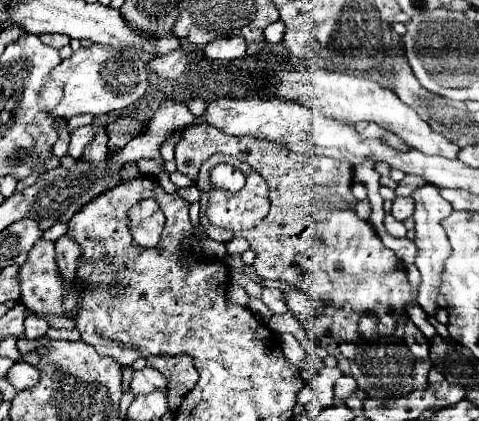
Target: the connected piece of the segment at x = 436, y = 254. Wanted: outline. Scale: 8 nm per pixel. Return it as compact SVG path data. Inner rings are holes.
M427 184L423 188L417 188L413 192L413 200L415 200L415 214L413 214L413 220L415 220L415 244L417 244L417 258L415 258L415 266L417 270L421 272L421 286L419 286L419 304L421 308L429 314L429 316L435 316L435 310L437 310L437 296L439 296L439 284L441 284L441 268L445 264L445 258L449 256L449 240L445 236L445 230L441 226L441 220L445 216L449 216L449 212L453 210L453 206L441 198L439 194L439 188L433 186L433 184Z

